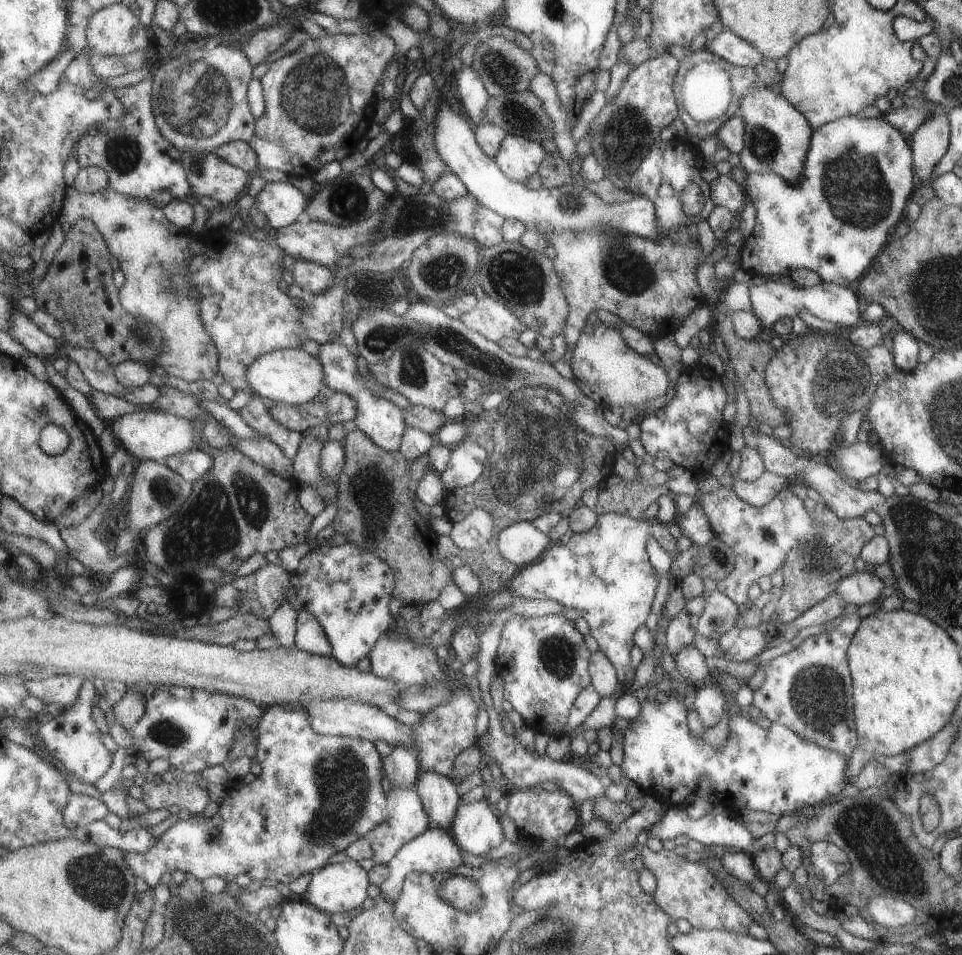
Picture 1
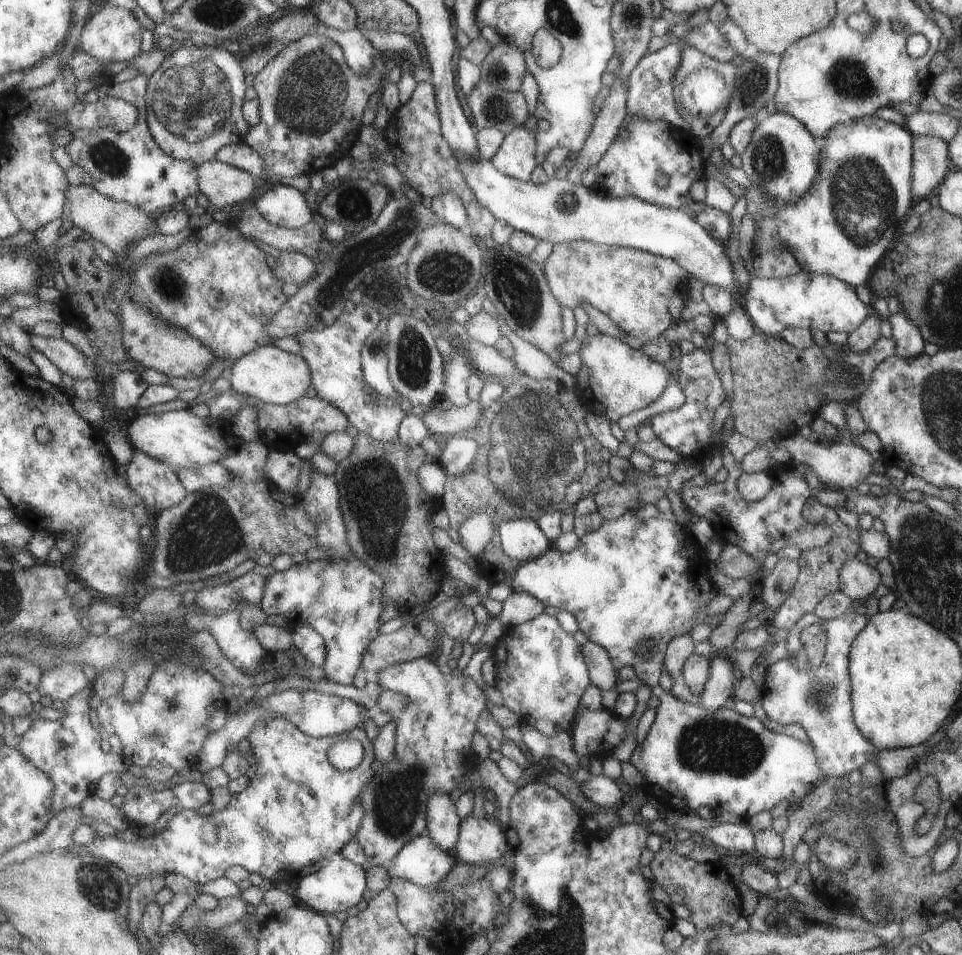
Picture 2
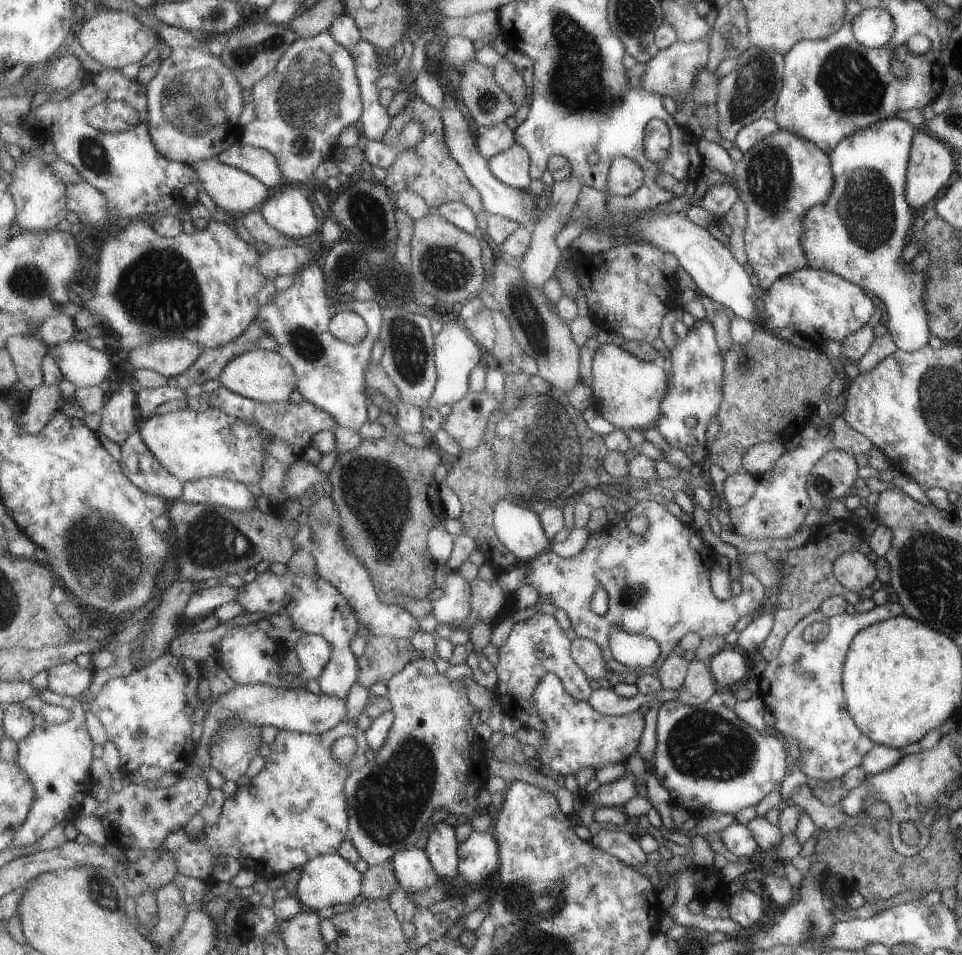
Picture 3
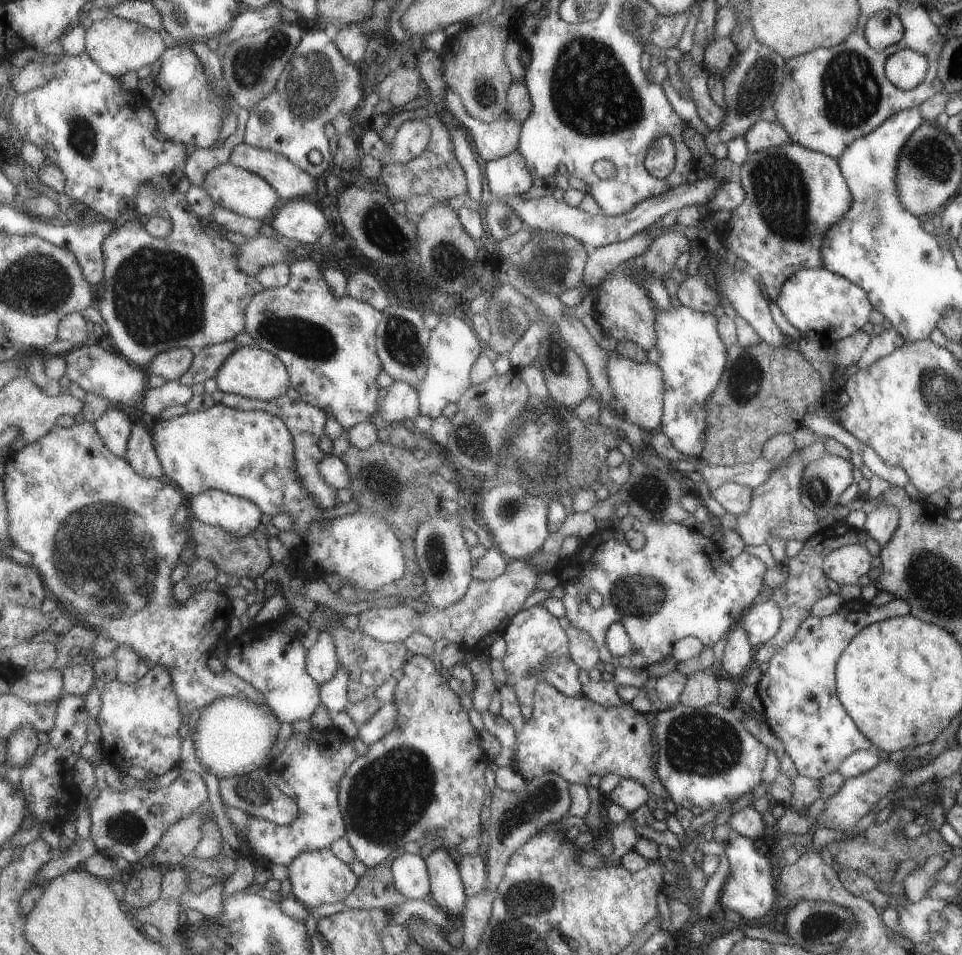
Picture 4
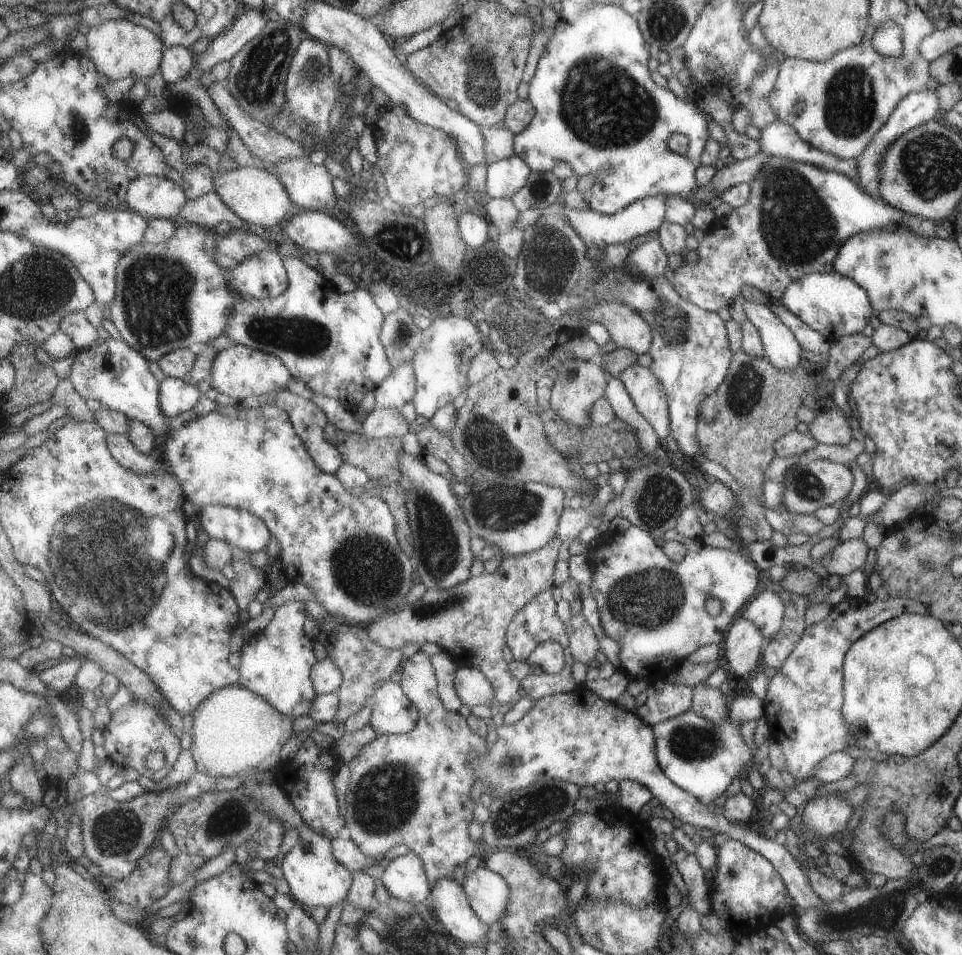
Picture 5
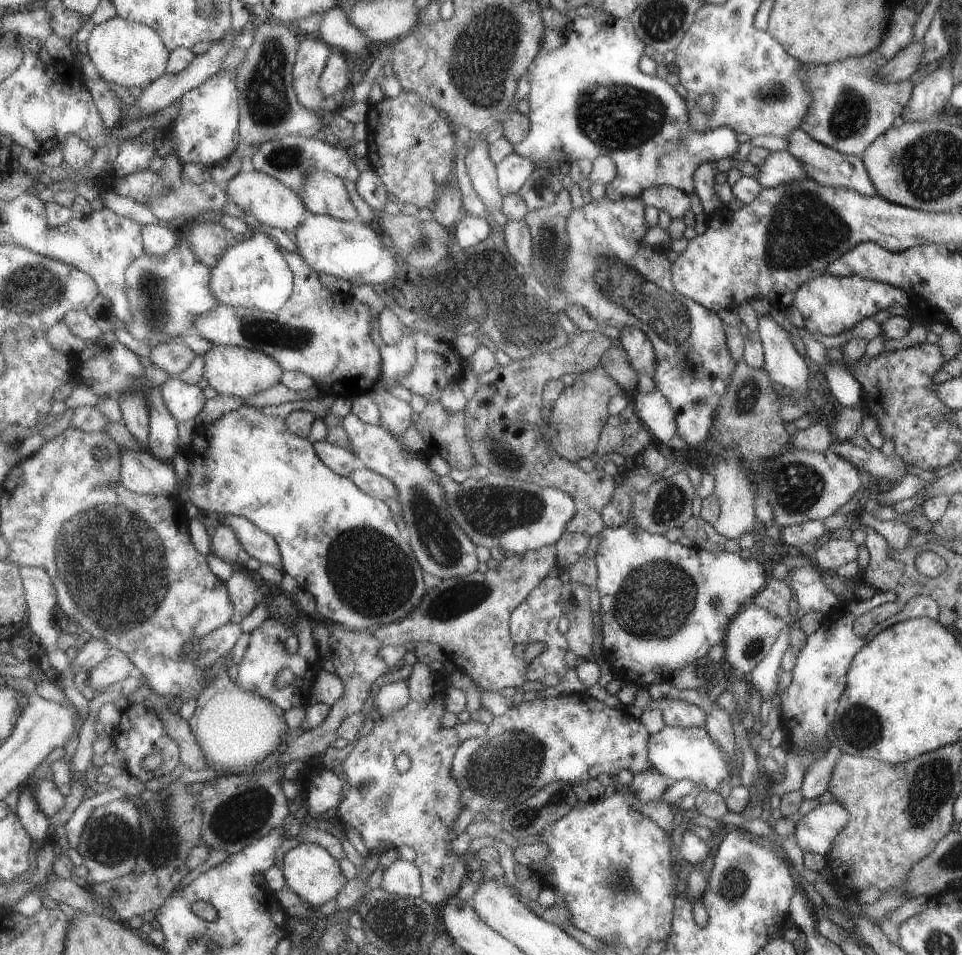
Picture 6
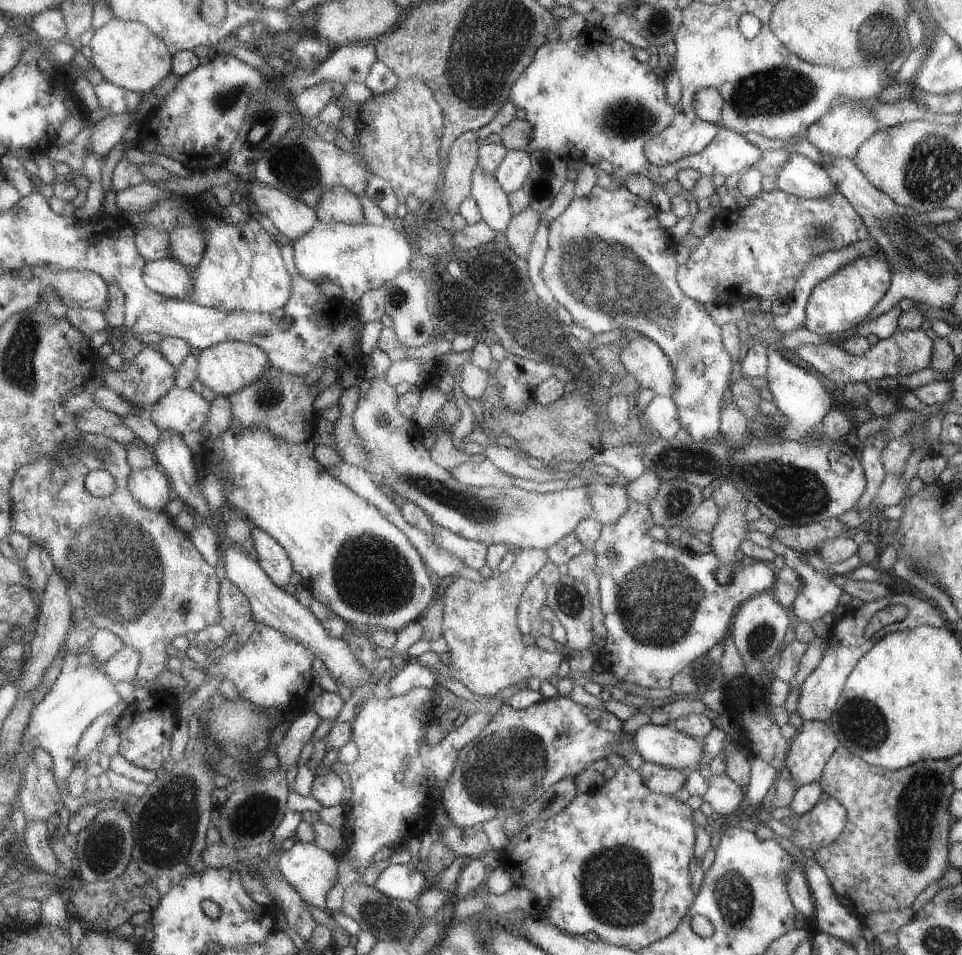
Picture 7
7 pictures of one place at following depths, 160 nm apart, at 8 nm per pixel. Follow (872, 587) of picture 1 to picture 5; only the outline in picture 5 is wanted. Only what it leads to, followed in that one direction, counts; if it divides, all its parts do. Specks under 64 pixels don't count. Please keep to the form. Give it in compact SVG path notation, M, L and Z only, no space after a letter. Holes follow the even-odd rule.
M861 537L841 541L835 545L823 558L822 565L828 574L839 578L854 570L861 569L865 564L868 548Z

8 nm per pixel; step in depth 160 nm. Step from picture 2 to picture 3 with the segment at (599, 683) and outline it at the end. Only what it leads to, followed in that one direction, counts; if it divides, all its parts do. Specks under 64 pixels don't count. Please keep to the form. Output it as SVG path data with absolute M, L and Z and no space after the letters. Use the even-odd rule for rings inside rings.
M575 638L572 641L572 655L590 679L597 681L610 676L608 660L603 658L601 648L594 640Z

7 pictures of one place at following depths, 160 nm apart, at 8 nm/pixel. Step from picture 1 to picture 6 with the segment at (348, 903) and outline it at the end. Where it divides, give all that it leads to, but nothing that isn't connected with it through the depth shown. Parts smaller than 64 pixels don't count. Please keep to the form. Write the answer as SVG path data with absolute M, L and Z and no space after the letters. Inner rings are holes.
M302 842L298 844L286 852L282 863L286 886L313 909L336 900L351 880L343 874L340 860L319 843Z

